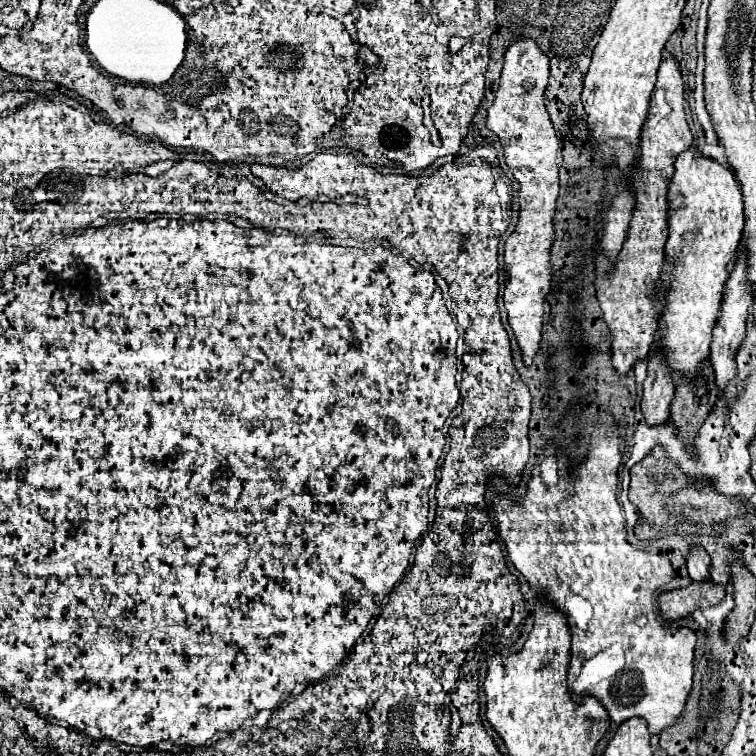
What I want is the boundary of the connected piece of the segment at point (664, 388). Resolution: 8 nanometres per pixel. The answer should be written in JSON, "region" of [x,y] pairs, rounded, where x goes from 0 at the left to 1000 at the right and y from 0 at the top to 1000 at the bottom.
{"region":[[[862,472],[857,480],[857,499],[852,504],[852,525],[849,525],[849,546],[860,565],[876,562],[886,552],[886,533],[892,525],[892,507],[878,496],[878,485],[873,485],[873,475]]]}

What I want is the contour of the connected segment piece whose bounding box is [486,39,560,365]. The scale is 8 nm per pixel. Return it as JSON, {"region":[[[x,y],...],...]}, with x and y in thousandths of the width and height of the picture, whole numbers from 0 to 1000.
{"region":[[[688,52],[680,60],[672,62],[667,73],[667,89],[661,99],[661,112],[656,120],[653,136],[646,142],[643,165],[661,181],[661,189],[667,194],[669,218],[680,229],[680,234],[688,239],[688,287],[680,308],[672,313],[667,324],[667,356],[669,356],[669,380],[667,380],[667,403],[672,411],[672,425],[680,435],[680,443],[685,448],[685,456],[693,470],[693,480],[701,483],[704,472],[712,464],[714,443],[717,443],[717,422],[720,422],[720,396],[728,388],[728,372],[730,372],[730,348],[728,348],[728,327],[733,321],[733,284],[735,284],[735,266],[738,266],[738,218],[735,218],[735,202],[738,202],[738,181],[730,168],[728,152],[720,142],[720,118],[725,112],[728,102],[728,81],[706,57],[706,52]]]}

